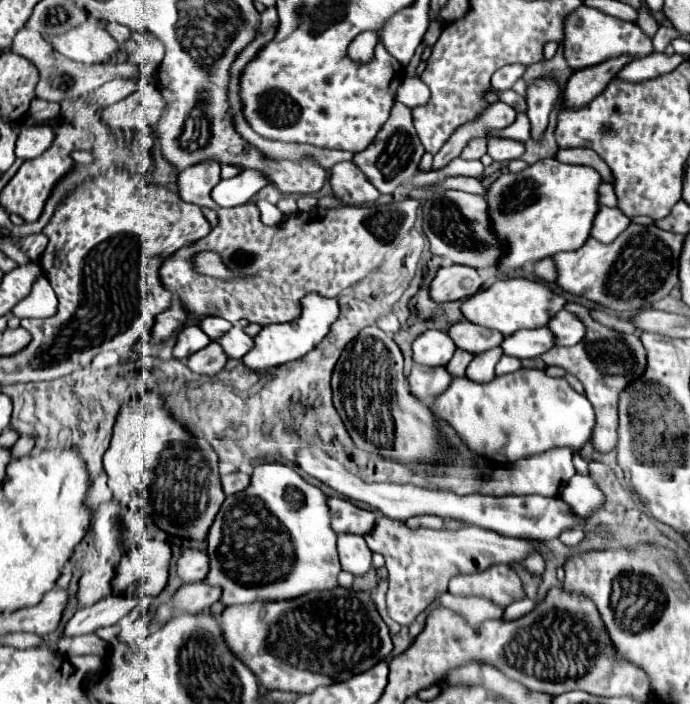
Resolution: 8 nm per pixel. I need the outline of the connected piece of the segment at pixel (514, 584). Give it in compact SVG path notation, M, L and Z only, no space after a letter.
M492 565L490 569L474 575L458 575L450 581L448 591L460 597L484 597L498 607L508 607L510 603L526 597L524 585L510 565Z

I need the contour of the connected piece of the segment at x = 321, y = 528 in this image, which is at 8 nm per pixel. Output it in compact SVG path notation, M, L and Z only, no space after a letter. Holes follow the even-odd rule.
M258 465L248 489L226 497L208 537L210 569L204 583L222 589L220 603L224 607L256 601L286 601L310 591L338 587L336 531L330 525L326 495L286 465ZM244 493L258 499L250 499ZM226 523L232 523L232 529L238 525L240 531L226 531Z

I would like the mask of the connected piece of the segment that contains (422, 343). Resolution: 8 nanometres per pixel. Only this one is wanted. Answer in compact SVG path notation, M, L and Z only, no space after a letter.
M426 331L412 343L412 359L426 367L444 367L454 355L452 339L442 331Z

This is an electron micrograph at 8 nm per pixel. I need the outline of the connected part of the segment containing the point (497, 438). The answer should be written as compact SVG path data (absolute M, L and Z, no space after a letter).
M520 369L494 377L490 383L476 383L468 377L452 379L450 387L432 399L430 411L446 421L470 451L496 463L514 463L550 447L566 445L578 451L590 441L594 425L590 401L576 393L566 379L548 377L538 369Z

